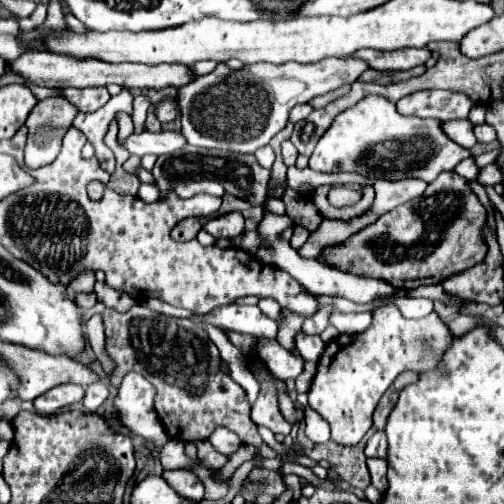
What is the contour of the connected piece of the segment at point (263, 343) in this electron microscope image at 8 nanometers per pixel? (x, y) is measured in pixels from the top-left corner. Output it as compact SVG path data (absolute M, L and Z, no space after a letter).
M261 338L257 344L257 356L261 356L265 366L277 378L297 378L305 368L305 360L301 356L291 356L291 352L281 348L277 340Z

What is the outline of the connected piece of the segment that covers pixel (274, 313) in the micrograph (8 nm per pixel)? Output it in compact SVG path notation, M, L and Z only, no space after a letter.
M261 298L259 300L259 308L273 320L279 320L279 312L281 312L281 306L273 300L273 298Z

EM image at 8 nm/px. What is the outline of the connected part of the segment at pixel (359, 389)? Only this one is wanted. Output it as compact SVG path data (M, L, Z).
M395 306L373 312L373 324L355 336L335 338L323 352L309 390L311 408L329 424L331 438L339 444L357 444L373 426L373 410L393 380L405 372L433 370L453 336L437 312L421 320L405 320Z

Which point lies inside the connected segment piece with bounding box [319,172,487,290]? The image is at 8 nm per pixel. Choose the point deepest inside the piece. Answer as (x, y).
(439, 234)

